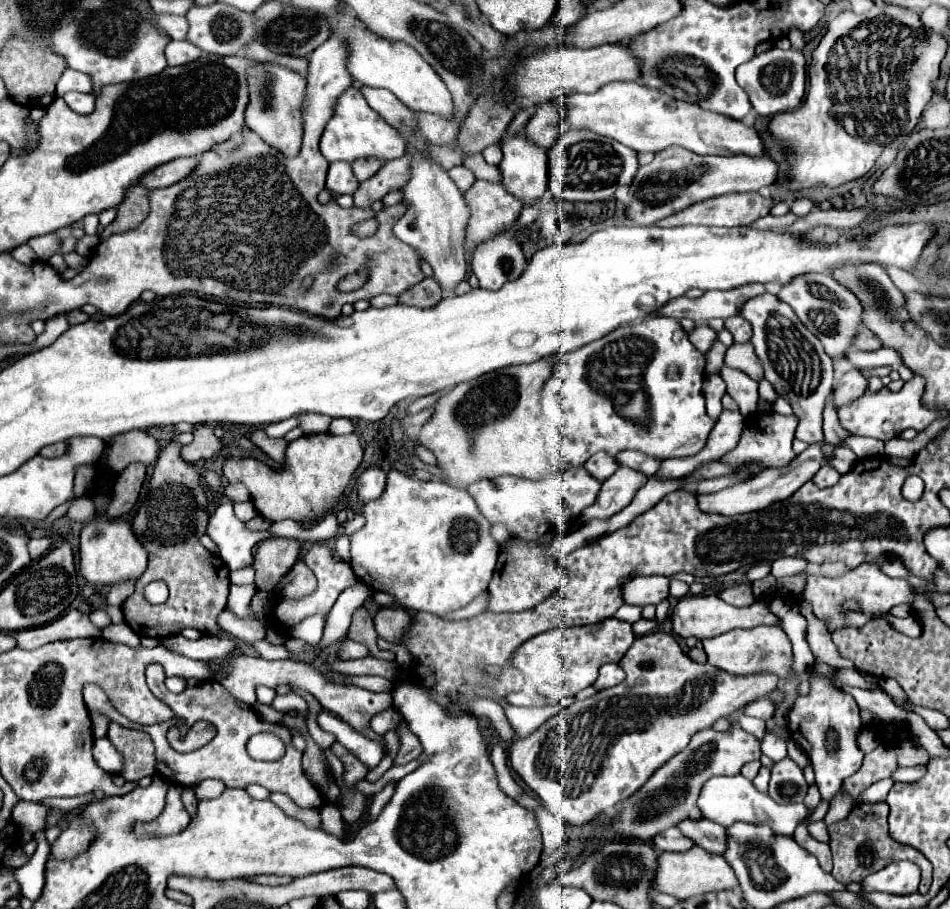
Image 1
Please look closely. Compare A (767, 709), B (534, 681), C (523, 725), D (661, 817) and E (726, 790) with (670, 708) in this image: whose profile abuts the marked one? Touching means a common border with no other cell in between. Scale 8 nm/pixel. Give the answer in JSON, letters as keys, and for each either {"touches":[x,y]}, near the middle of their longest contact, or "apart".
{"A":{"touches":[752,701]},"B":{"touches":[627,650]},"C":{"touches":[540,725]},"D":{"touches":[666,762]},"E":"apart"}

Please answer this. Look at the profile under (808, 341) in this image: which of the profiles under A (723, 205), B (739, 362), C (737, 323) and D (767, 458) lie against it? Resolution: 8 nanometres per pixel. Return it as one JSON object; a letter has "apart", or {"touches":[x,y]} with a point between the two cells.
{"A":"apart","B":{"touches":[758,358]},"C":{"touches":[750,325]},"D":{"touches":[796,425]}}

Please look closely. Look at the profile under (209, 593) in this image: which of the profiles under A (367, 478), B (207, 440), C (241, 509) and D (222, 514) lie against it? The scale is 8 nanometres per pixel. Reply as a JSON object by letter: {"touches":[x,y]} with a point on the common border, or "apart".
{"A":"apart","B":{"touches":[183,458]},"C":"apart","D":{"touches":[224,562]}}

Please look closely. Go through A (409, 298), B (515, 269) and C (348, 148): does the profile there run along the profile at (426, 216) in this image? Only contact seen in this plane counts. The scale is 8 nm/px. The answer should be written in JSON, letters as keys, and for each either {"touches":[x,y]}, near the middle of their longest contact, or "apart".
{"A":{"touches":[438,286]},"B":{"touches":[468,264]},"C":{"touches":[404,139]}}

